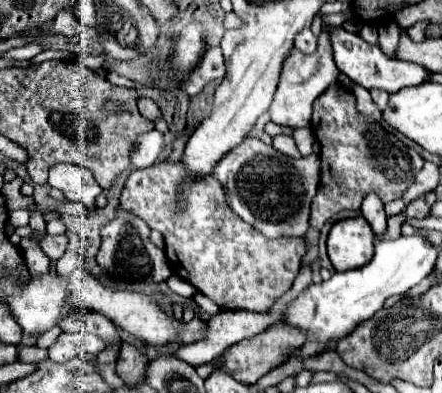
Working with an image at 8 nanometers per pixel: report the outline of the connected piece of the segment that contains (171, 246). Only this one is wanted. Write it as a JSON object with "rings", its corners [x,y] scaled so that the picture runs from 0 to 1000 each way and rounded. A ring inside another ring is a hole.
{"rings":[[[364,410],[333,430],[310,430],[283,461],[274,491],[274,527],[296,537],[305,552],[324,557],[337,583],[355,583],[373,608],[373,649],[387,669],[387,690],[410,710],[428,715],[446,740],[491,771],[505,791],[509,786],[554,786],[604,796],[613,776],[658,735],[676,679],[681,654],[690,649],[686,608],[631,608],[604,613],[595,608],[568,573],[550,567],[541,552],[527,547],[523,527],[514,522],[505,476],[491,466],[486,450],[432,450],[423,445],[414,415],[378,415]]]}

